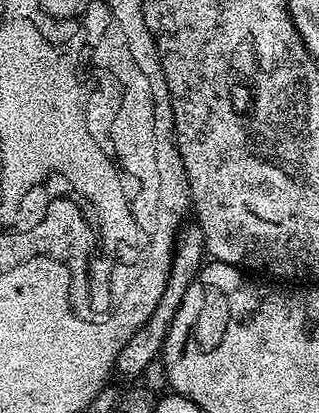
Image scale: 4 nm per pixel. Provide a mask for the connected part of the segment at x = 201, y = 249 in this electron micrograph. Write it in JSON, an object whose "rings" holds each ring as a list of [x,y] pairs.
{"rings":[[[197,222],[183,223],[178,230],[178,235],[174,237],[174,254],[170,263],[170,277],[164,286],[164,294],[160,294],[160,302],[156,302],[156,310],[150,315],[148,322],[144,322],[144,326],[140,330],[136,330],[136,334],[132,334],[132,338],[128,338],[124,350],[120,350],[120,354],[114,363],[114,372],[117,375],[122,375],[126,380],[134,380],[137,376],[142,376],[149,370],[150,363],[153,360],[155,363],[161,357],[168,326],[172,322],[176,310],[180,308],[180,302],[184,298],[185,291],[188,290],[188,286],[192,284],[196,274],[202,269],[206,259],[204,230],[200,230]]]}

